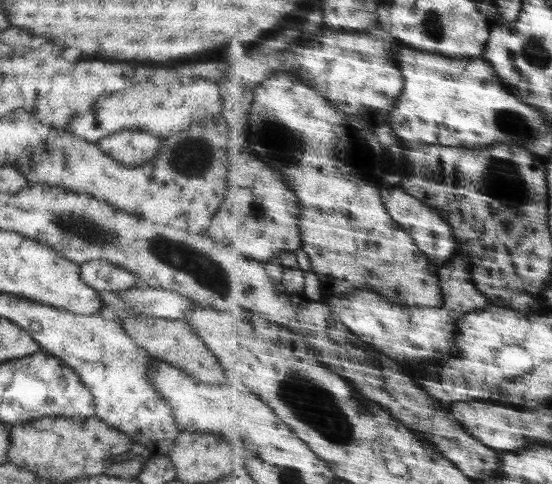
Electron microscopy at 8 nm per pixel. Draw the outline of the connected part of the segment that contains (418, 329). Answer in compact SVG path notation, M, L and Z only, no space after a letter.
M464 252L454 256L454 260L446 268L450 272L450 278L442 282L445 301L440 308L408 308L406 305L394 304L374 290L356 290L348 296L330 296L322 301L354 334L357 334L364 342L374 344L378 350L384 350L394 360L406 360L414 364L442 362L448 356L454 355L456 334L459 332L458 324L461 318L471 312L484 310L492 303L472 282L472 264Z

